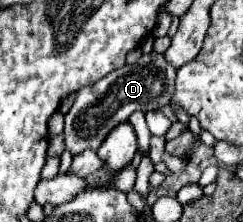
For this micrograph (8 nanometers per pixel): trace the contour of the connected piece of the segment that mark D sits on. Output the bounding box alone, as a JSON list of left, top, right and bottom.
[64,52,176,156]

